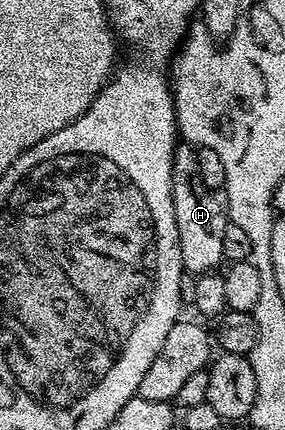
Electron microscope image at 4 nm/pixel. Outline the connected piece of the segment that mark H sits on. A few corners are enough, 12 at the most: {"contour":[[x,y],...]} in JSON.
{"contour":[[176,145],[173,212],[183,269],[225,259],[229,207],[207,187],[190,145]]}

